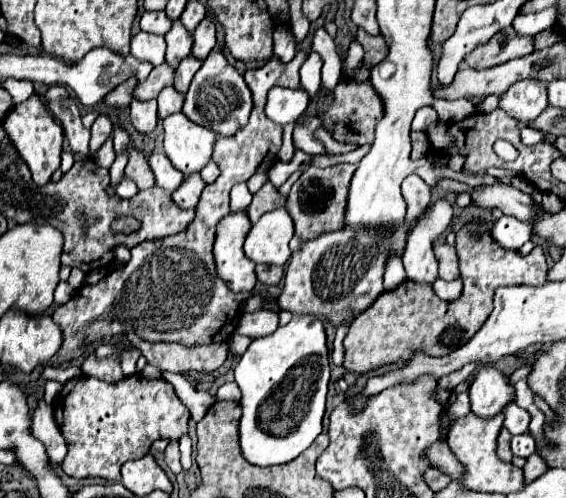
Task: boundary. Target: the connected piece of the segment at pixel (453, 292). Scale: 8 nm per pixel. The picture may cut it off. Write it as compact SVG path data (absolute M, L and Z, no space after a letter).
M437 278L435 284L433 284L433 290L435 290L435 294L437 294L441 300L457 300L457 298L461 296L463 284L461 284L461 280L445 282L445 280Z

